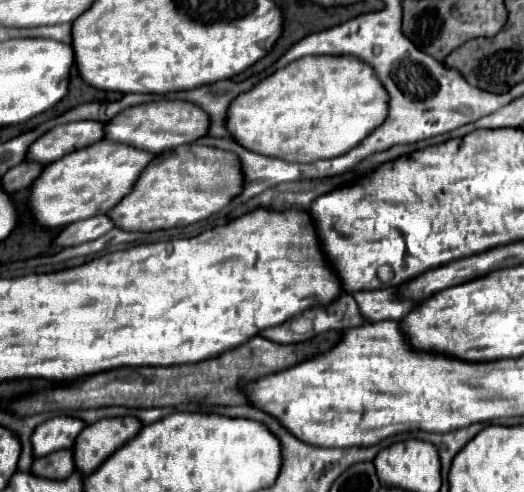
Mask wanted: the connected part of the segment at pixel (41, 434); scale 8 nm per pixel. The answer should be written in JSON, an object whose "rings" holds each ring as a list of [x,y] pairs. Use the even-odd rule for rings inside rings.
{"rings":[[[55,416],[43,424],[39,424],[31,436],[33,456],[47,456],[51,452],[71,448],[75,444],[75,438],[85,428],[81,420],[69,418],[69,416]]]}

